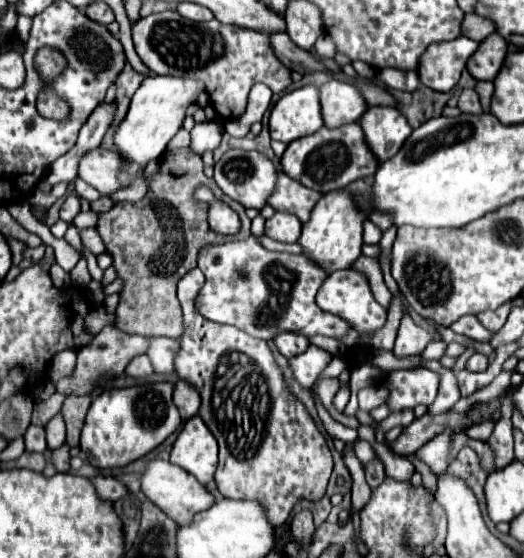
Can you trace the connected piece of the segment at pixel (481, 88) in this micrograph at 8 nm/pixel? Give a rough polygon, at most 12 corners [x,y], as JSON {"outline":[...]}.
{"outline":[[478,82],[476,92],[480,96],[484,112],[490,112],[494,94],[492,82]]}

